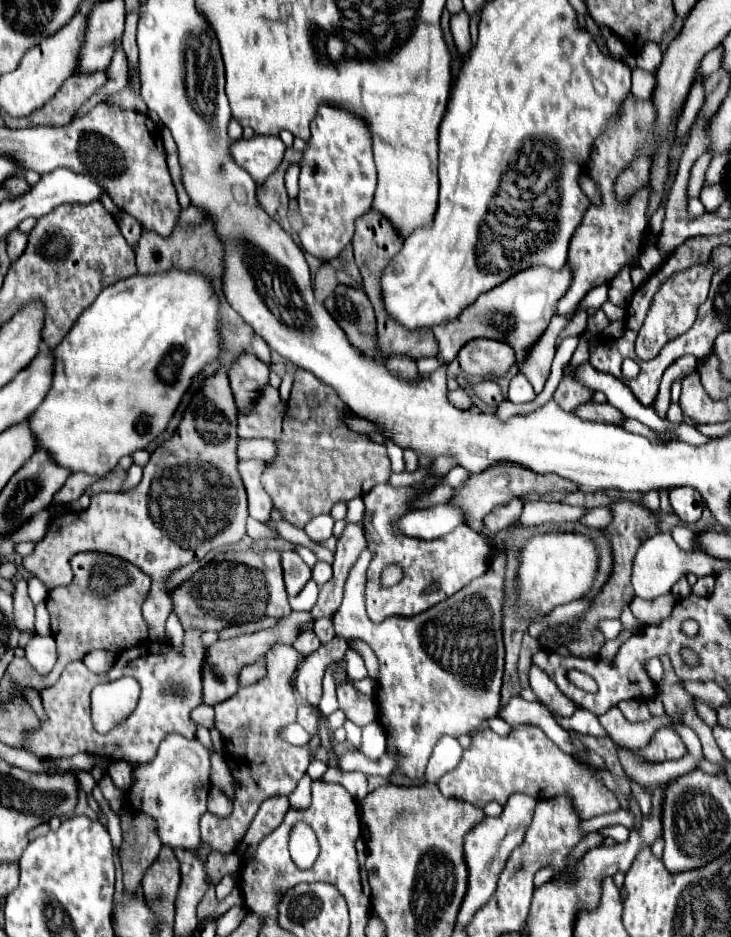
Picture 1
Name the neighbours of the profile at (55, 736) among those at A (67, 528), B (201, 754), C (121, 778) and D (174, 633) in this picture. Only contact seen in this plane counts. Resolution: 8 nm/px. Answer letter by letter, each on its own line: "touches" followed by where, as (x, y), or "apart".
A: touches (156, 642)
B: touches (160, 743)
C: touches (122, 760)
D: touches (182, 643)

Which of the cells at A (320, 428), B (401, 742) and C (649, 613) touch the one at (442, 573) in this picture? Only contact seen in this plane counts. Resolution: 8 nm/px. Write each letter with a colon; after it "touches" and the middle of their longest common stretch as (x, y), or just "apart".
A: touches (373, 488)
B: touches (413, 614)
C: apart

